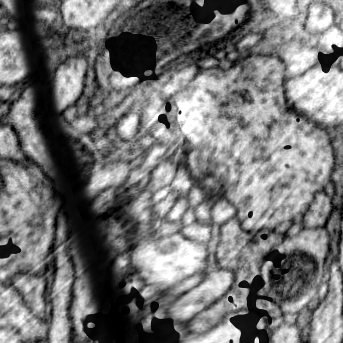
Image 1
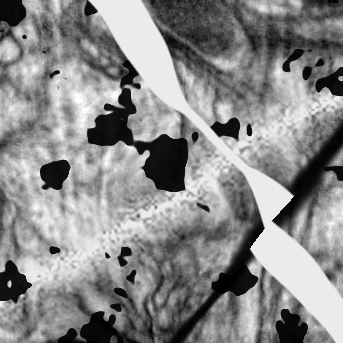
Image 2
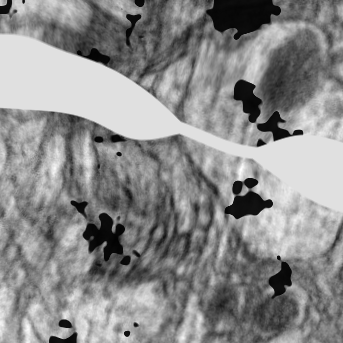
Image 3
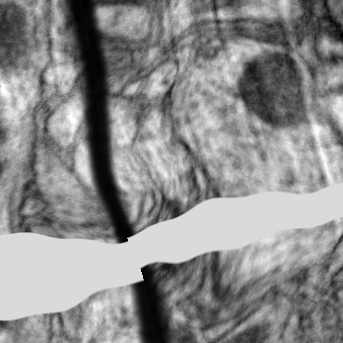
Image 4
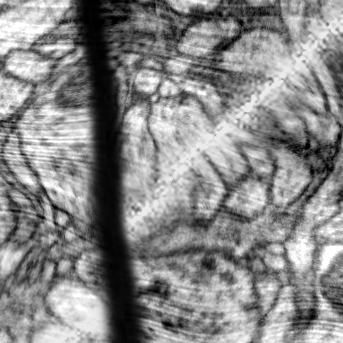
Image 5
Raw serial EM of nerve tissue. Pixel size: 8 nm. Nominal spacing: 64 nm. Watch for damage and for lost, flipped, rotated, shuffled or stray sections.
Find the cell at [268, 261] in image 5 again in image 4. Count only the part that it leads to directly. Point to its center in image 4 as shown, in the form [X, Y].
[31, 207]

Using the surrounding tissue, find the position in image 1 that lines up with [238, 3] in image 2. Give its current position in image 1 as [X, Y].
[111, 18]

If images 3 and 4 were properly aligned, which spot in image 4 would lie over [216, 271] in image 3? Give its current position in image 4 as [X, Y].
[178, 306]

